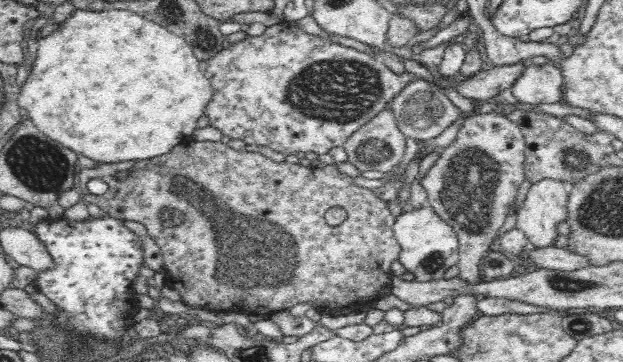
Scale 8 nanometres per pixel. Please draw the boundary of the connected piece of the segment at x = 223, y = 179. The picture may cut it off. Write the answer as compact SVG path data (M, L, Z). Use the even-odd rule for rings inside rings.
M189 138L163 156L145 161L98 163L98 166L78 173L76 188L83 195L81 201L94 203L114 219L141 223L160 247L165 283L176 289L181 301L194 309L212 314L236 311L252 319L256 316L265 319L304 303L322 314L338 316L344 309L354 313L355 308L367 308L370 301L384 297L391 289L392 263L398 261L401 251L393 232L394 213L373 189L356 185L354 177L342 173L336 162L324 167L304 167L285 159L274 161L260 151L238 151L220 140ZM119 174L126 177L119 179ZM88 179L106 181L110 191L90 199ZM334 206L344 208L347 218L337 226L330 226L324 213ZM256 229L266 231L262 235Z

